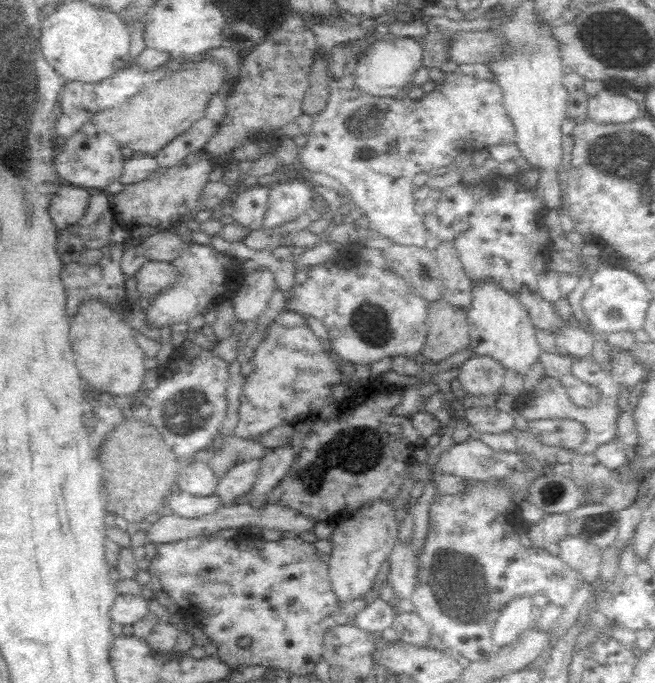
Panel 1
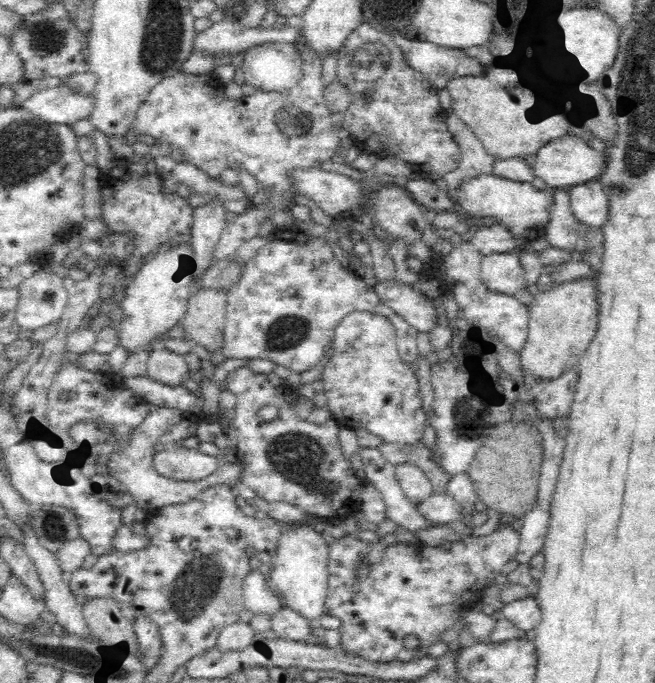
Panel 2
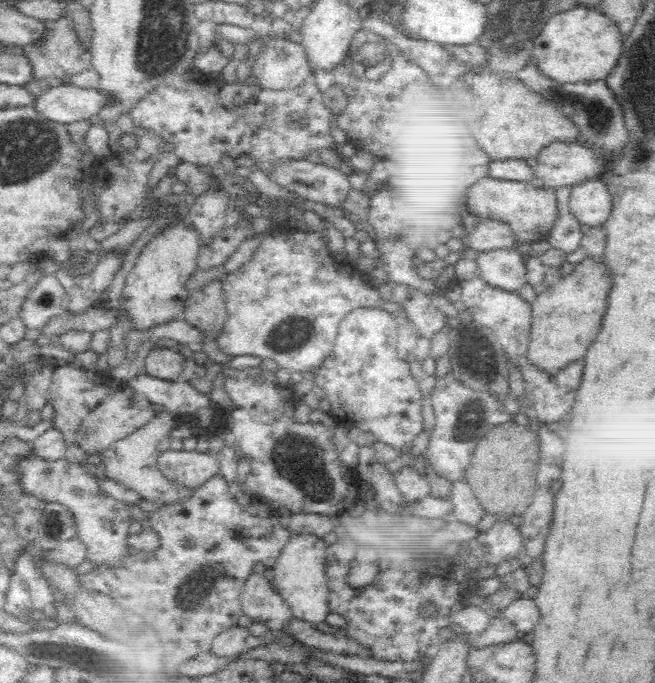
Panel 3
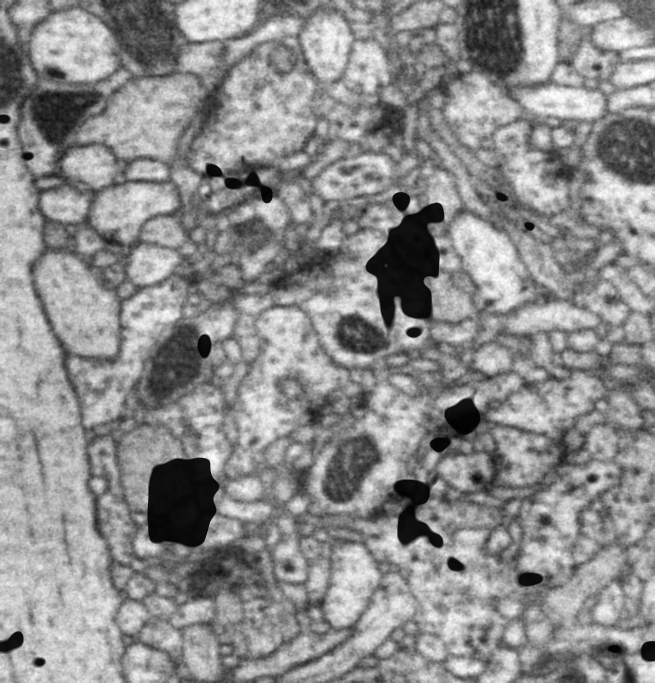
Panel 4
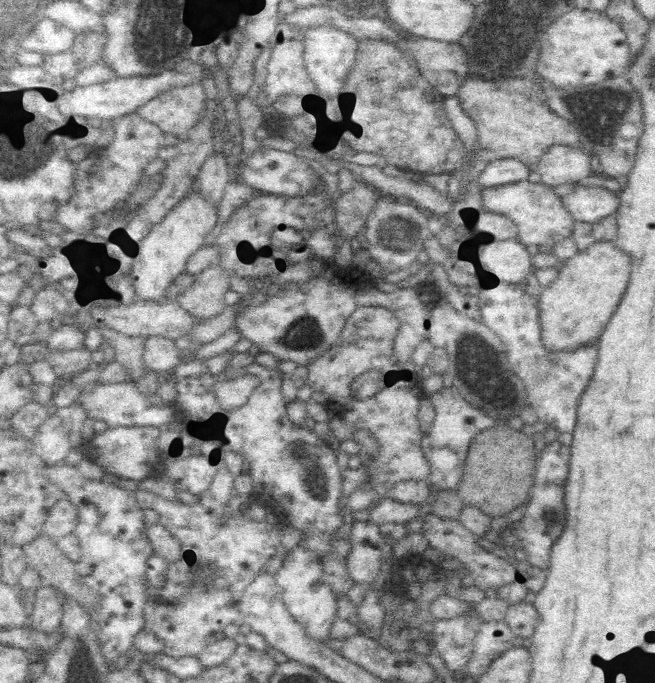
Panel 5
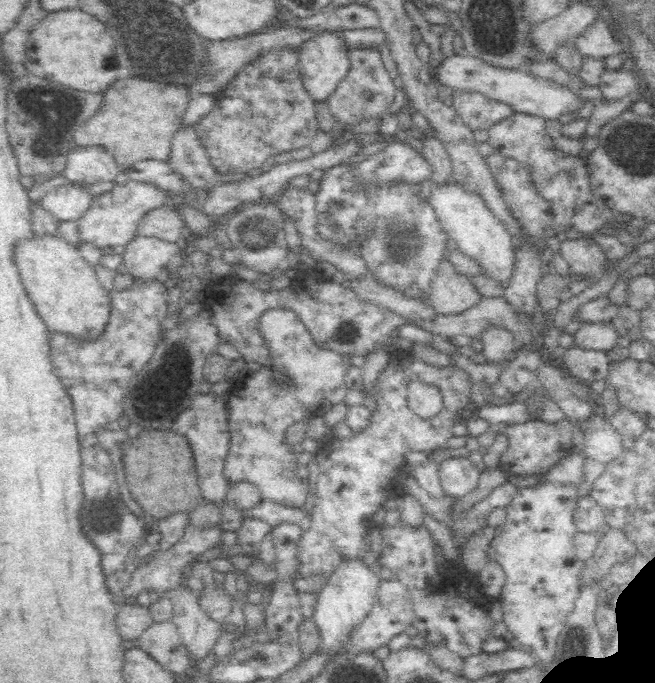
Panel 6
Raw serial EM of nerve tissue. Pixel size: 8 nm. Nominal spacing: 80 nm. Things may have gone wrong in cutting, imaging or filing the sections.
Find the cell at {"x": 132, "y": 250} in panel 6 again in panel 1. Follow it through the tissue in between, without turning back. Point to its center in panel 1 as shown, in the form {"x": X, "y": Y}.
{"x": 155, "y": 277}

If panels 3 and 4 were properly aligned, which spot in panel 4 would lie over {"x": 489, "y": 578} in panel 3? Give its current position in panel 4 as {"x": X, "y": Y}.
{"x": 165, "y": 578}

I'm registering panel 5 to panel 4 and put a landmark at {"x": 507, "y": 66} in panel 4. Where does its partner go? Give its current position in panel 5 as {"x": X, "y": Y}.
{"x": 147, "y": 66}

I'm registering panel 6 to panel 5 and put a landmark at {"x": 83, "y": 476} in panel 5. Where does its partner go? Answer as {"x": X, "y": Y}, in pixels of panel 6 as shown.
{"x": 571, "y": 476}

